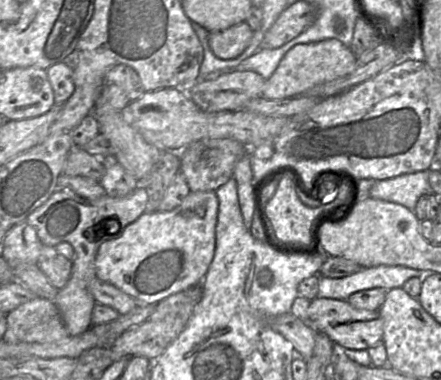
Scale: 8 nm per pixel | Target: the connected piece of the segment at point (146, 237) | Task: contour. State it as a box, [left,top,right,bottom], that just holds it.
[95,191,218,304]

